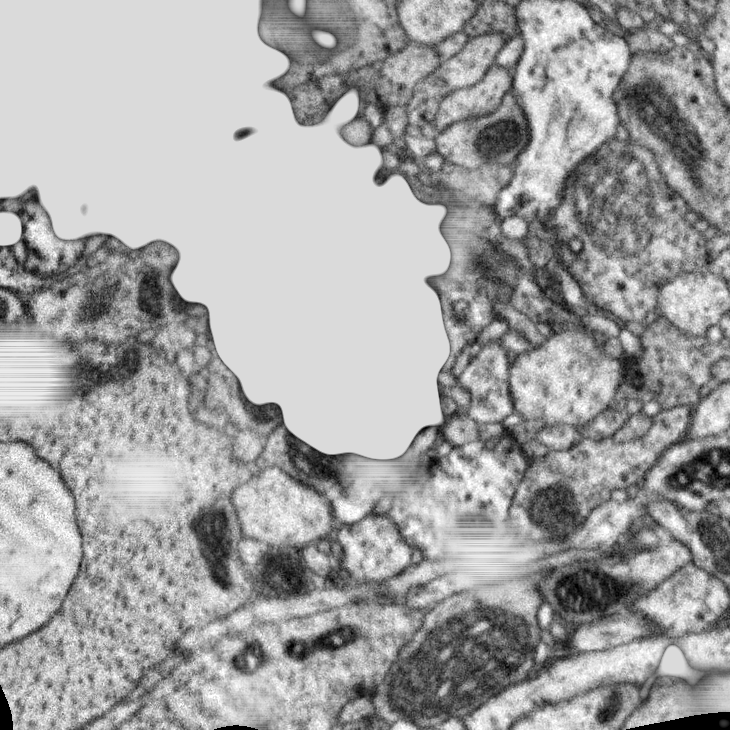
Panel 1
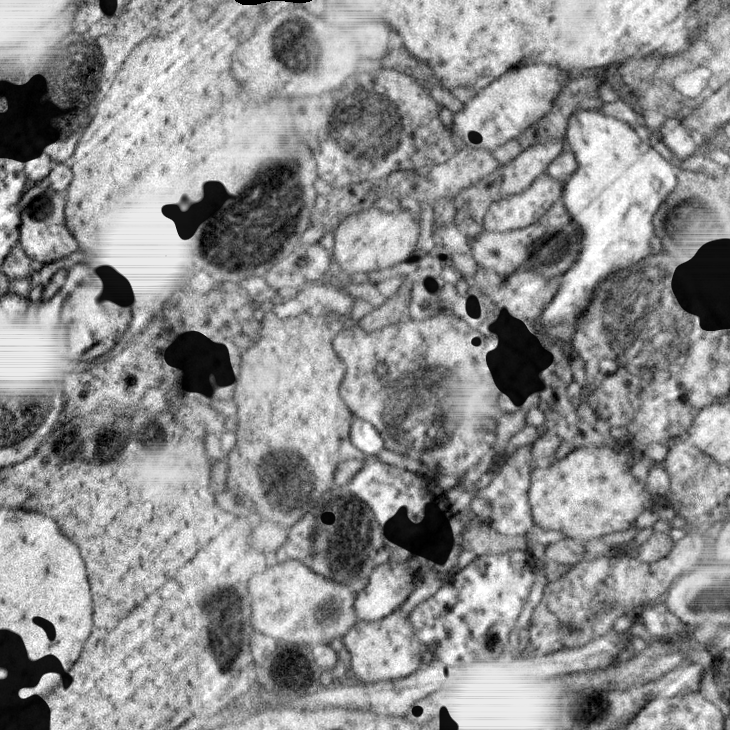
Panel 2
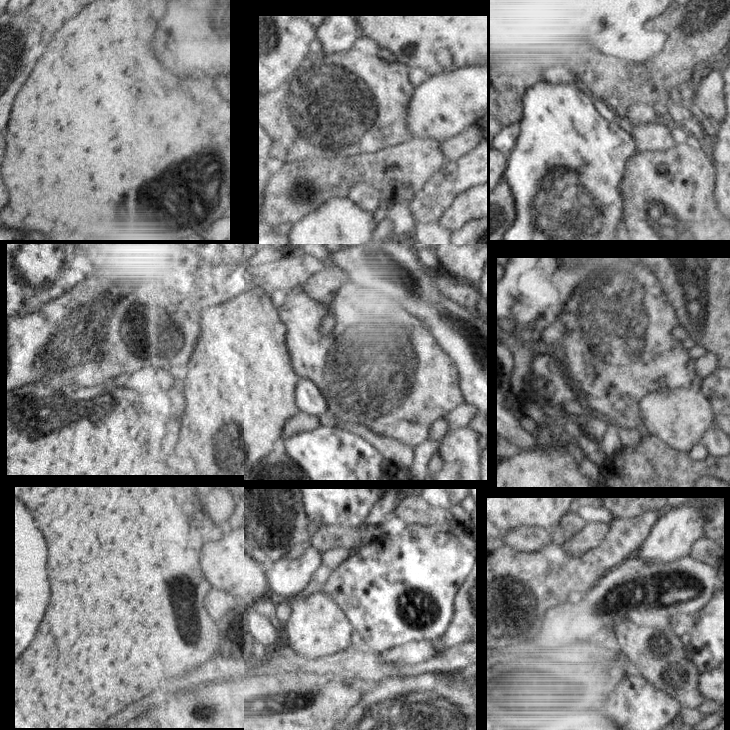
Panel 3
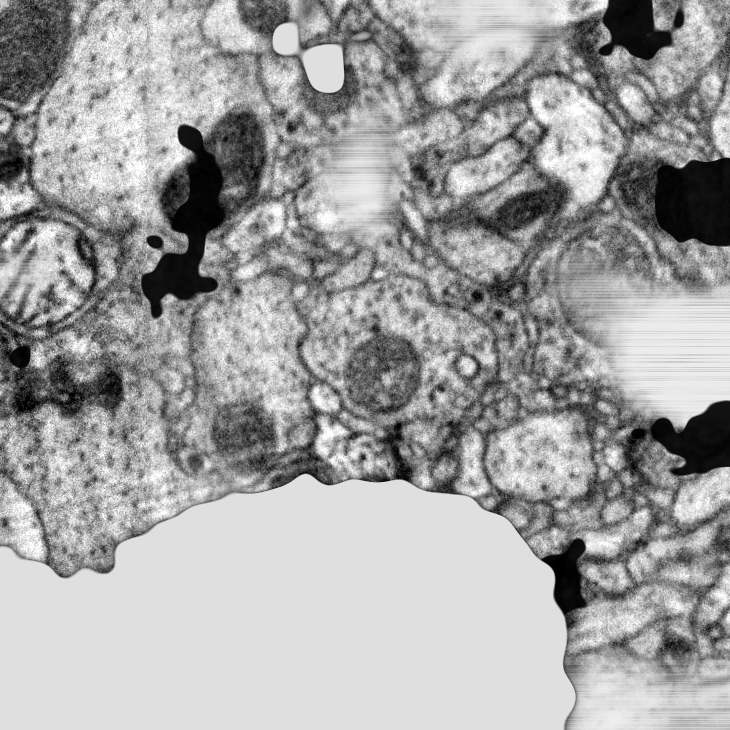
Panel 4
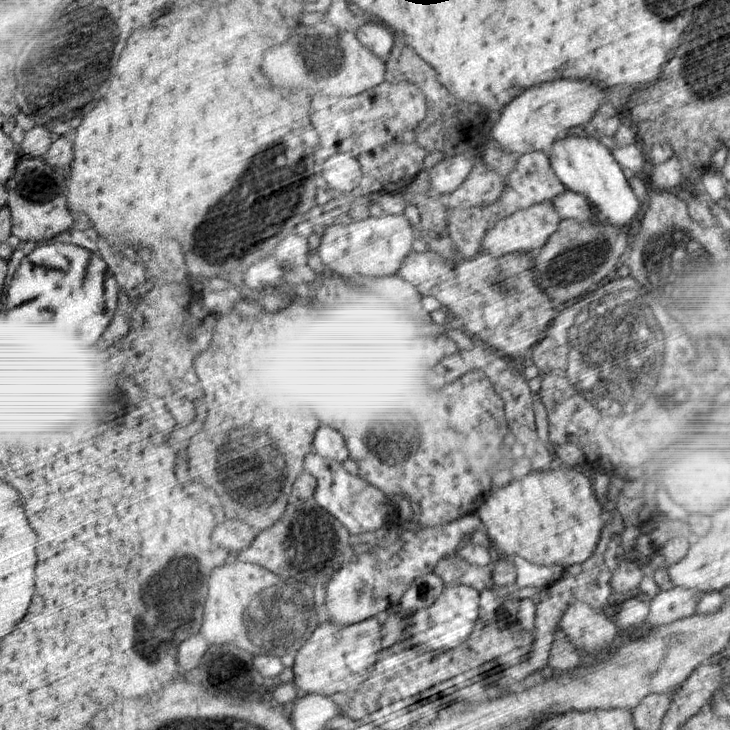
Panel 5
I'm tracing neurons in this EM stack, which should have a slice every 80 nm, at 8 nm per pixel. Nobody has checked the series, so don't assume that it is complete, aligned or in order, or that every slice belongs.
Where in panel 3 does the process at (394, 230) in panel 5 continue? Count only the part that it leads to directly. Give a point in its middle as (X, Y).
(330, 234)

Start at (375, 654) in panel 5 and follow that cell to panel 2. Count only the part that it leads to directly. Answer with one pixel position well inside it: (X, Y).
(384, 650)

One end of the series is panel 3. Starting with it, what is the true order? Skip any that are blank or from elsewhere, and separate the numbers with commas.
3, 1, 2, 4, 5

